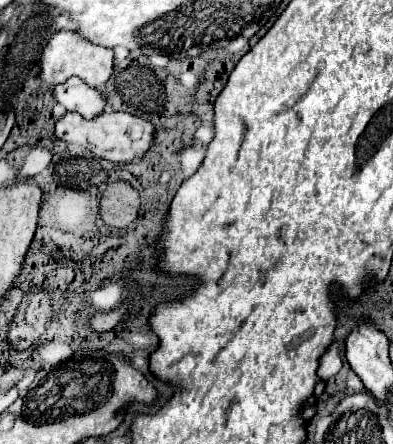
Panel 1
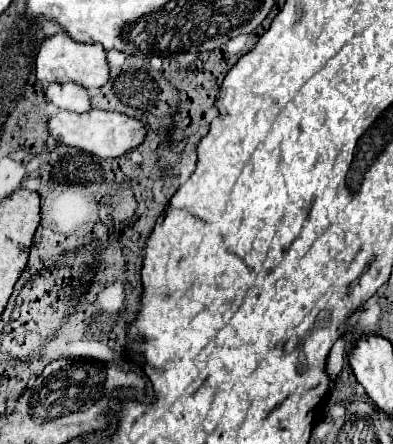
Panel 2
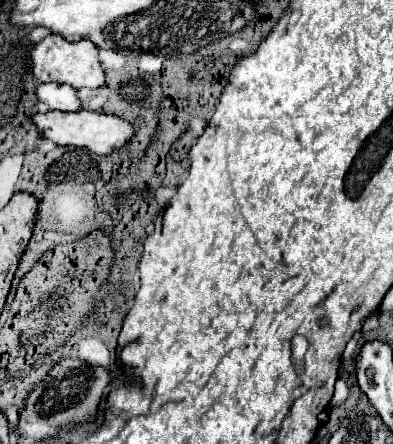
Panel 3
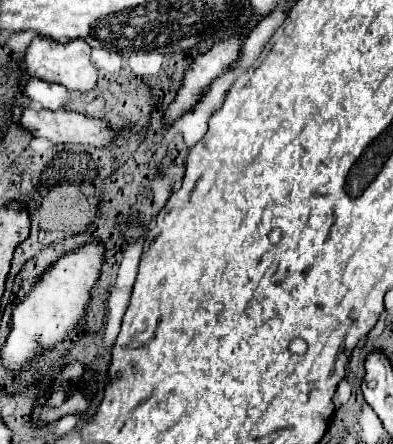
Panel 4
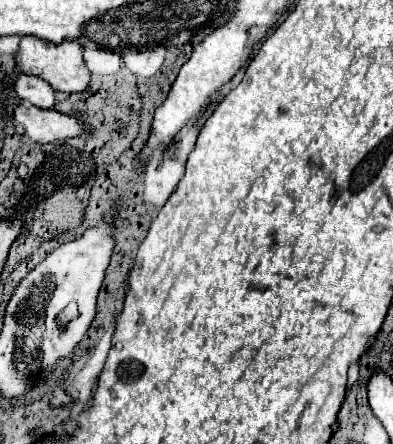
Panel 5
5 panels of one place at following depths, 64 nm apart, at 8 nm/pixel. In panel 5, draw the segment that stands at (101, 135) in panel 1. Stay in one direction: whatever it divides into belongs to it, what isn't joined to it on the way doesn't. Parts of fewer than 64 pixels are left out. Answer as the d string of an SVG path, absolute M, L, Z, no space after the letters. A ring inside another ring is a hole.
M18 104L14 108L14 130L22 138L34 142L64 142L72 136L86 136L86 130L80 122L76 122L76 118L64 116L56 110L42 110L26 104Z

